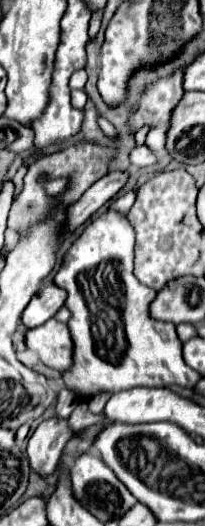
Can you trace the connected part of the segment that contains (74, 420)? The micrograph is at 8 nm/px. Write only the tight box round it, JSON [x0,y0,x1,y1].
[69,403,103,431]

